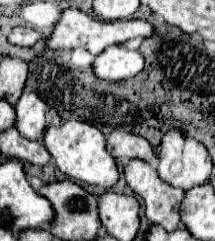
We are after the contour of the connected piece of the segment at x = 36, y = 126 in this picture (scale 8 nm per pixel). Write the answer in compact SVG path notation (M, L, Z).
M24 93L16 105L16 129L32 141L44 139L44 129L62 125L56 109L48 107L36 93Z

